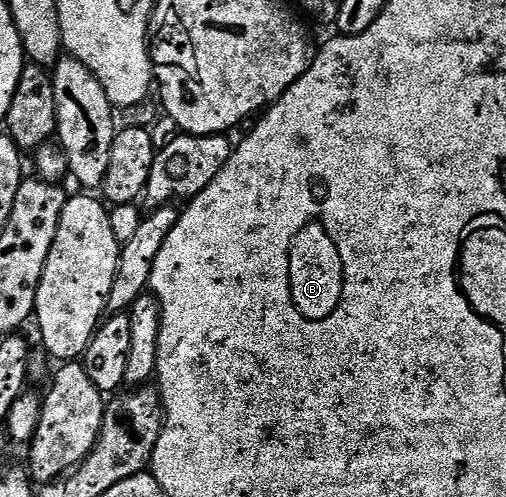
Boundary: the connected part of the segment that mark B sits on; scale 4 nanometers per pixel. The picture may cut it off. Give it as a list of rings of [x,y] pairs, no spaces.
[[[309,225],[300,231],[292,231],[292,235],[294,239],[288,239],[288,247],[284,247],[288,307],[300,315],[300,323],[328,323],[328,319],[340,319],[340,307],[344,307],[344,287],[348,287],[348,267],[344,267],[344,255],[336,255],[335,250],[329,249],[330,240],[322,225]]]

